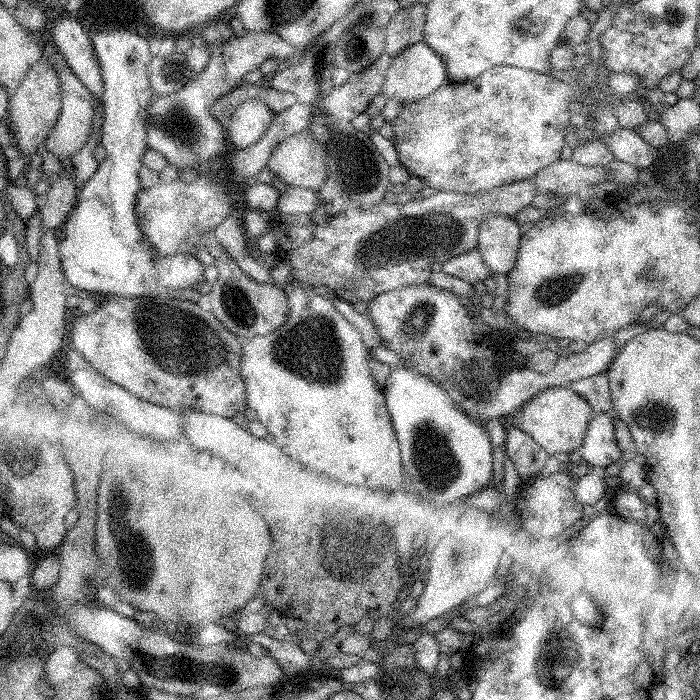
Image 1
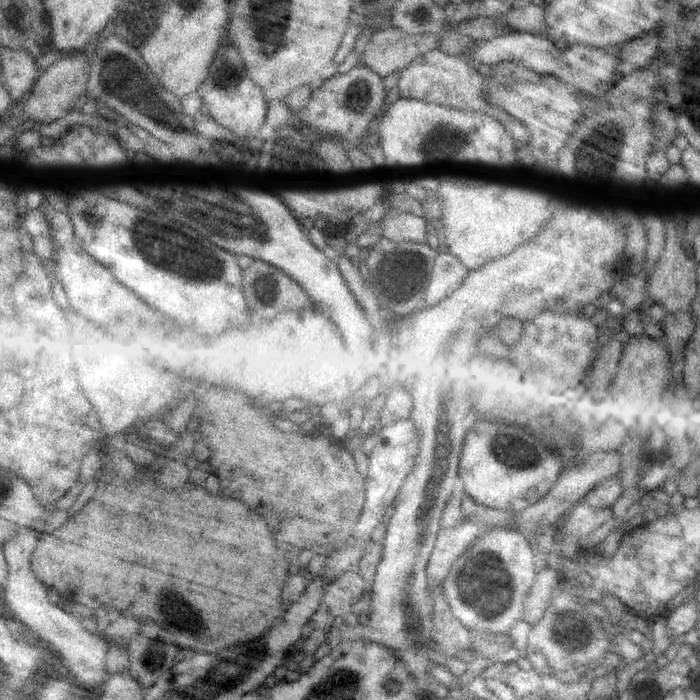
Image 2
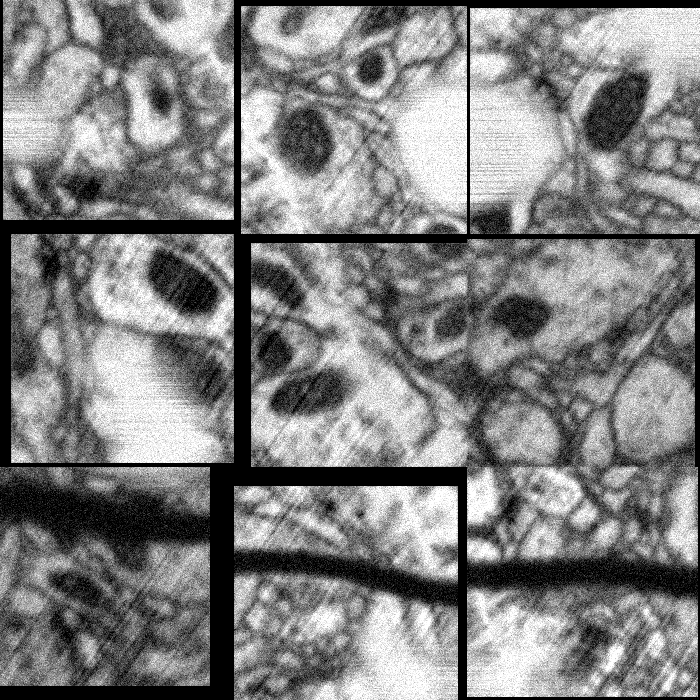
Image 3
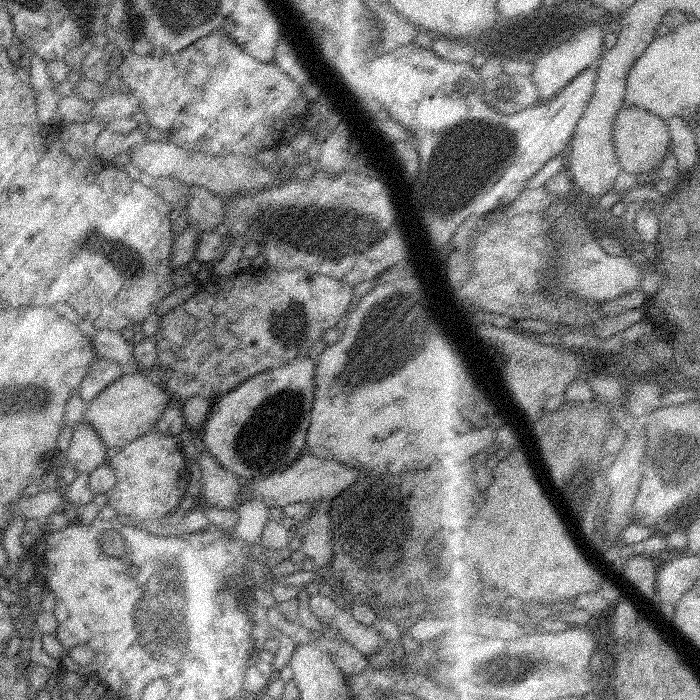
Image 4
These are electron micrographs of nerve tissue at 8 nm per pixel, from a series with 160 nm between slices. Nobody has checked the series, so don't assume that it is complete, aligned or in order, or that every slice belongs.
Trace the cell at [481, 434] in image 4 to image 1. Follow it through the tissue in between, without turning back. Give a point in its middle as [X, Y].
[266, 461]

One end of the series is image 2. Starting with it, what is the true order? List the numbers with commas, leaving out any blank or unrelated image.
2, 3, 1, 4

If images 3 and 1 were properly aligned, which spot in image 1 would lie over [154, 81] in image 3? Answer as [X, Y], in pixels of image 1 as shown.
[137, 75]

